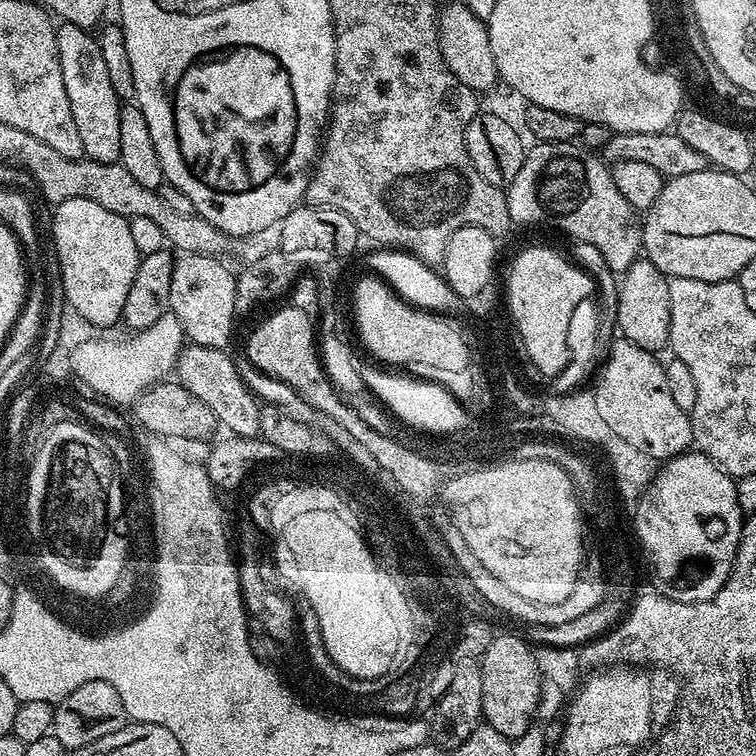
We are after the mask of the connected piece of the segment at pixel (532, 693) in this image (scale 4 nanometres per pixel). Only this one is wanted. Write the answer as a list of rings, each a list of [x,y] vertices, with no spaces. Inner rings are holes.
[[[493,635],[490,650],[479,657],[482,670],[483,723],[510,741],[526,735],[537,719],[540,702],[540,668],[533,645],[516,636]]]

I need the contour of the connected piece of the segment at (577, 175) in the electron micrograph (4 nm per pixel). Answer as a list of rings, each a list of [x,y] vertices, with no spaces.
[[[576,142],[537,143],[532,147],[527,149],[522,170],[518,170],[506,189],[513,225],[549,224],[589,244],[592,252],[602,254],[612,272],[627,272],[642,252],[642,224],[630,202],[614,186],[611,167]]]

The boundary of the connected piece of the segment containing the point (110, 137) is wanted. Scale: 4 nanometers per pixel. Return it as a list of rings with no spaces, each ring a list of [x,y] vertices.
[[[67,22],[61,24],[56,28],[56,38],[62,82],[66,86],[66,98],[70,98],[70,114],[74,114],[74,126],[78,126],[78,134],[82,138],[84,156],[94,162],[117,163],[120,159],[118,118],[122,102],[114,94],[110,74],[106,74],[100,41],[89,29]]]

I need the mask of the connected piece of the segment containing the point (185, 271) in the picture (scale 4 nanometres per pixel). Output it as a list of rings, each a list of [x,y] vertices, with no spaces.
[[[181,255],[174,266],[174,278],[170,282],[170,298],[168,307],[171,315],[178,318],[185,337],[191,343],[227,349],[228,339],[232,336],[232,323],[238,319],[236,311],[236,276],[226,265],[214,256]]]

